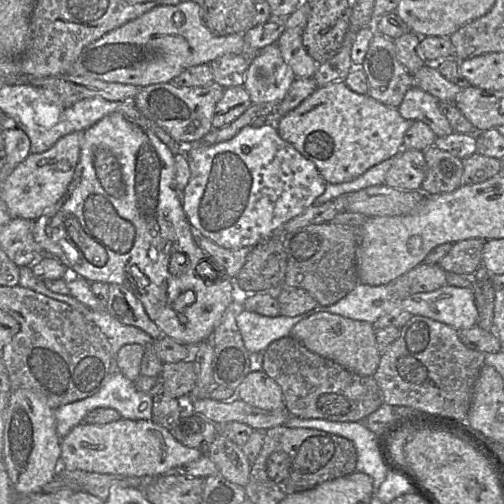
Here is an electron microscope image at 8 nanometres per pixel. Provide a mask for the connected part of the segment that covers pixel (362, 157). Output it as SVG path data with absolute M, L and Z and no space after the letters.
M335 81L318 87L296 108L277 118L275 125L279 136L289 142L301 155L313 162L328 184L354 180L371 167L392 157L403 149L404 135L411 122L401 116L398 108L386 106L369 94L352 91L344 81Z

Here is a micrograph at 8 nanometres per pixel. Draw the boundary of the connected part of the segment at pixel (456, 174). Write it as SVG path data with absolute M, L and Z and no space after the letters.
M434 145L423 153L427 162L427 174L420 190L426 195L449 193L463 185L463 159Z

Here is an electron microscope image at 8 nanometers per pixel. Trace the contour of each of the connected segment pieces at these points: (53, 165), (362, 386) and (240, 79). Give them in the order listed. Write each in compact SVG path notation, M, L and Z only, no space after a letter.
M76 131L60 138L45 152L30 153L3 182L2 198L13 219L35 221L64 195L80 158L82 132Z
M286 336L273 341L263 352L264 371L281 388L284 408L292 417L330 422L363 422L384 403L373 376L359 376L336 362L308 350Z
M226 54L209 64L214 82L228 88L243 85L250 59L245 55Z

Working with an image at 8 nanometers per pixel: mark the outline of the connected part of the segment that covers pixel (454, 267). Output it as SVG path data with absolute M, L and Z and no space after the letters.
M471 238L454 243L438 265L447 273L473 274L481 266L482 250L486 241Z

